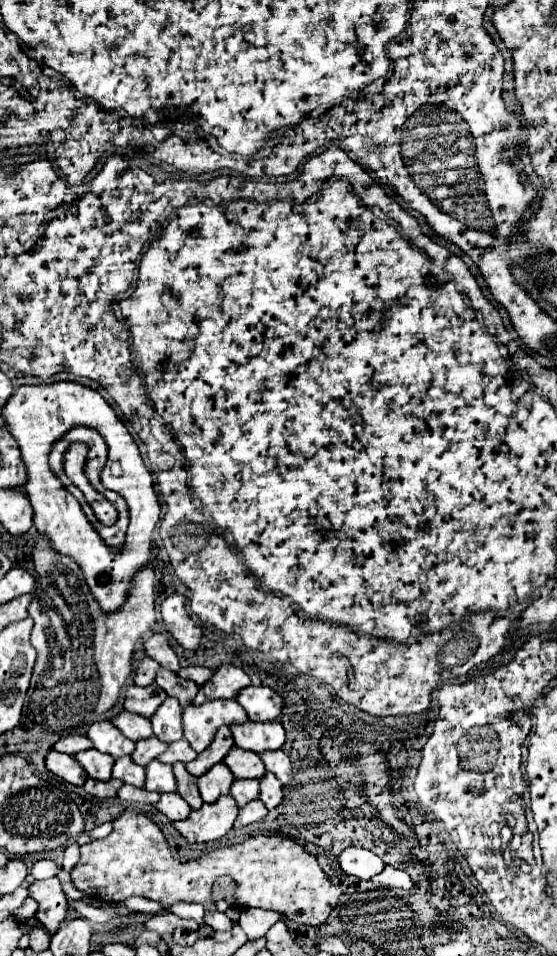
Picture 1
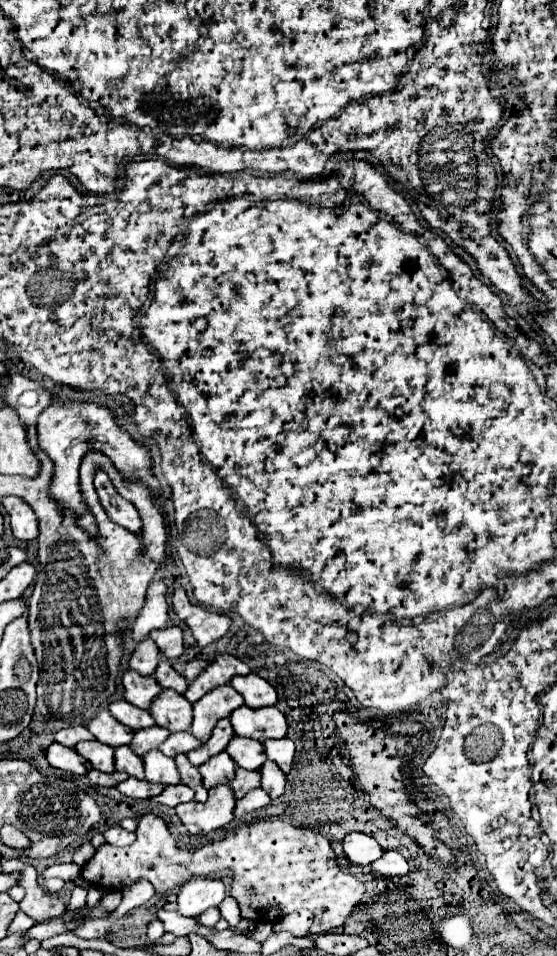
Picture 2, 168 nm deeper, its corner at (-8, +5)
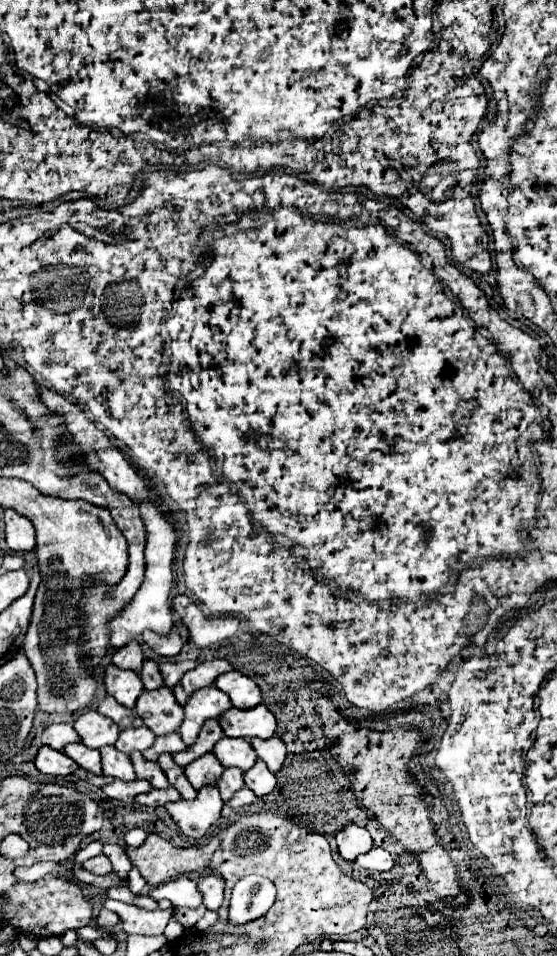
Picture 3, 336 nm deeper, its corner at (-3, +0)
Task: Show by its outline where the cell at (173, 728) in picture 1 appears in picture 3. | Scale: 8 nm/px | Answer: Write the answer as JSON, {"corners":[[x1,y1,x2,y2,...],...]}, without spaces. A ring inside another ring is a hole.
{"corners":[[169,688,143,692,137,700,135,712,143,718,145,726,151,728,151,732,155,732,157,736,177,732,185,718,183,708,175,702,175,696]]}

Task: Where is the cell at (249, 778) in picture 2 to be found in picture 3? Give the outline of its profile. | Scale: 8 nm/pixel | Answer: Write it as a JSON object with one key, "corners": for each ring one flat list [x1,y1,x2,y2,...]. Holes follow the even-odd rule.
{"corners":[[225,768,219,784,217,784,219,792,221,792,221,798,227,802,233,798,233,794,241,788,245,788,245,782,243,782,243,770,239,768]]}

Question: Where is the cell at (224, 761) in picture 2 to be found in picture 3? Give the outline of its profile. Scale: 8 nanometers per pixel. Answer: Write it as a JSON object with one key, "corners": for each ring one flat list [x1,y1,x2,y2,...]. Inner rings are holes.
{"corners":[[211,752,205,754,203,758,197,758,189,766,185,766,185,774,187,774,187,778,195,790,201,790,207,784,217,784,223,770,225,768,221,766,221,762]]}

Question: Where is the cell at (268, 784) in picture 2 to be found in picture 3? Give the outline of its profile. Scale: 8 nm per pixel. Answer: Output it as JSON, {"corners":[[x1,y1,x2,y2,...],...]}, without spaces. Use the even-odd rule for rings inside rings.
{"corners":[[257,762,253,768,249,768,245,772,245,786,261,798,261,796,267,796,275,790,277,778,275,778,275,774,271,774,267,770,267,766,263,766,263,762]]}

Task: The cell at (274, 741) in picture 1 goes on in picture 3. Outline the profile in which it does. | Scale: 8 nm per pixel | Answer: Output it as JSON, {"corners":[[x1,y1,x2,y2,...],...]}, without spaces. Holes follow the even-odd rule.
{"corners":[[259,704,251,710,231,708,223,716,219,716,219,724,221,724,225,736,245,738,245,740,251,740,251,738,267,740,267,738,275,736,275,730,277,730,275,716,263,704]]}

